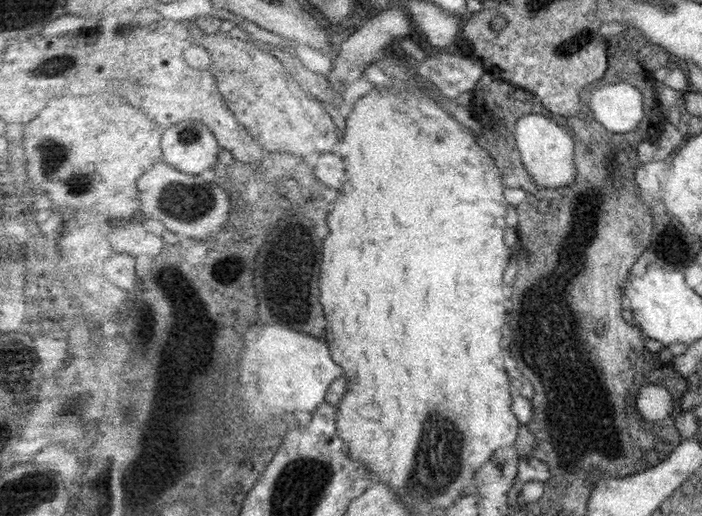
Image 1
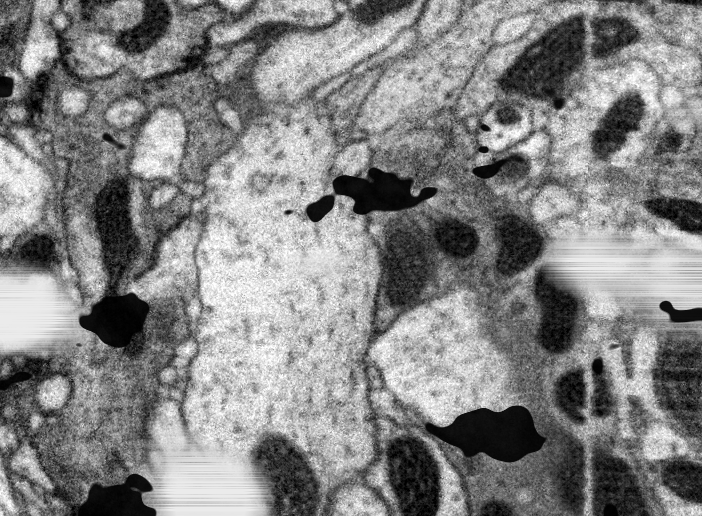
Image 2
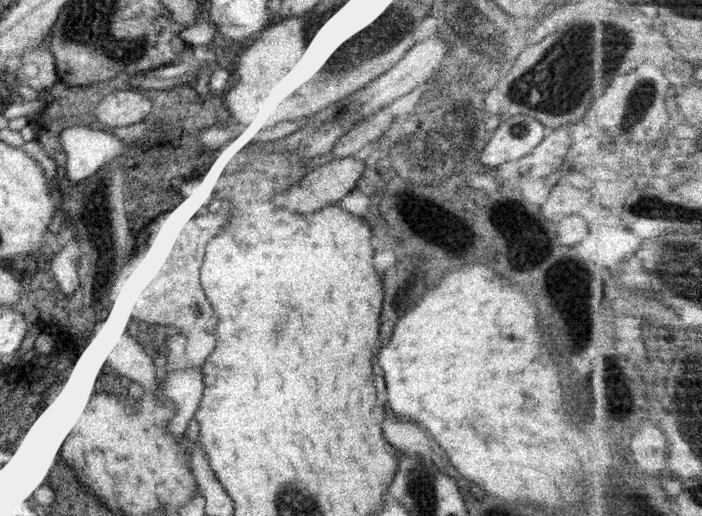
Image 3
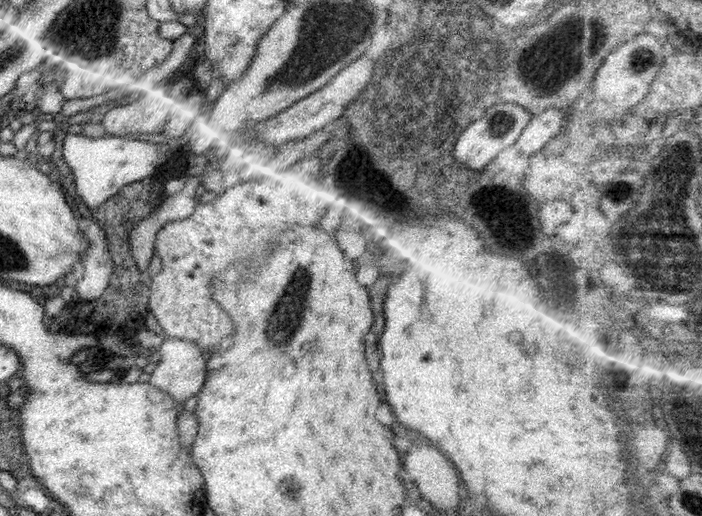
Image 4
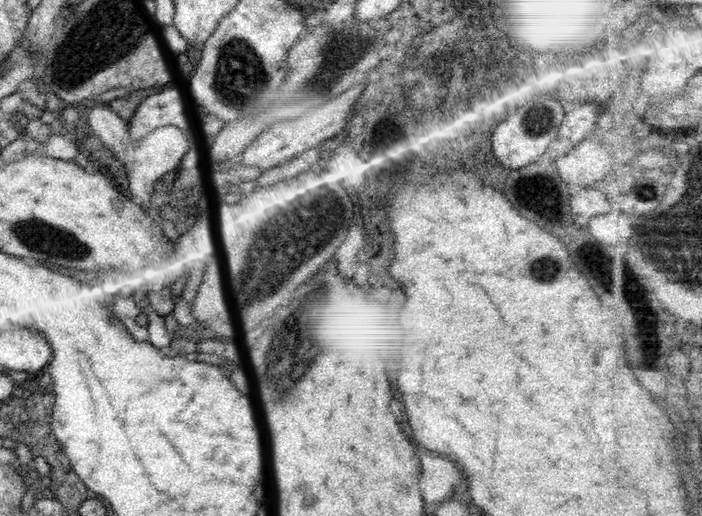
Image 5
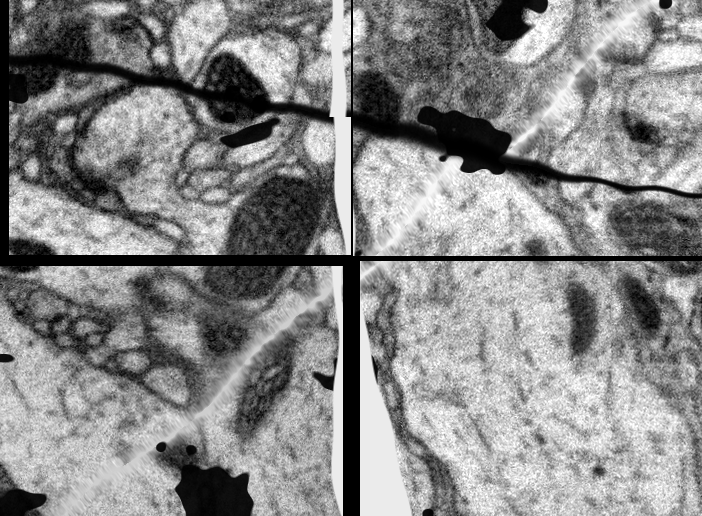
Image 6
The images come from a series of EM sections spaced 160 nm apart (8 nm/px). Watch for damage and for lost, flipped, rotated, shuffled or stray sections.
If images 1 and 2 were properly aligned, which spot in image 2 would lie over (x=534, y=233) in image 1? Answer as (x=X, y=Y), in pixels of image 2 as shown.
(x=167, y=224)

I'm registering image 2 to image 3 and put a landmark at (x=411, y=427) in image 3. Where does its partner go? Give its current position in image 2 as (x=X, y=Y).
(x=403, y=421)

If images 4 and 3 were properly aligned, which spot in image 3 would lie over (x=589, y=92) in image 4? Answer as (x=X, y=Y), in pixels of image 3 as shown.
(x=601, y=110)

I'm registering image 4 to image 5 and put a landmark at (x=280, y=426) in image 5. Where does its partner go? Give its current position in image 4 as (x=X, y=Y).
(x=272, y=432)

